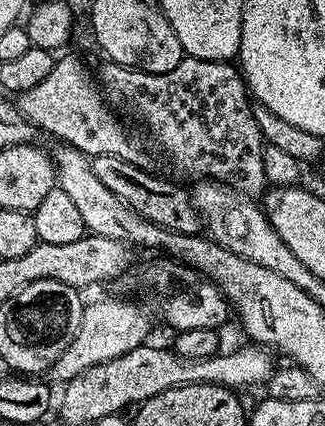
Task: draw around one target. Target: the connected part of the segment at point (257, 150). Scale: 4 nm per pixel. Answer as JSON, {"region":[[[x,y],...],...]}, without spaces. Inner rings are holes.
{"region":[[[185,56],[169,72],[137,72],[134,68],[123,68],[120,64],[111,62],[105,65],[104,84],[108,87],[109,94],[118,103],[133,108],[140,115],[149,138],[172,159],[174,167],[181,168],[188,176],[200,176],[196,178],[201,181],[214,180],[218,184],[224,184],[244,196],[260,198],[265,195],[268,179],[266,170],[262,170],[264,135],[262,130],[258,130],[248,86],[235,63]]]}

